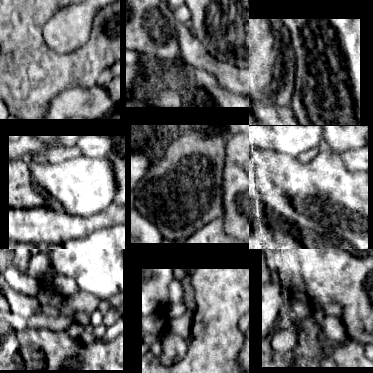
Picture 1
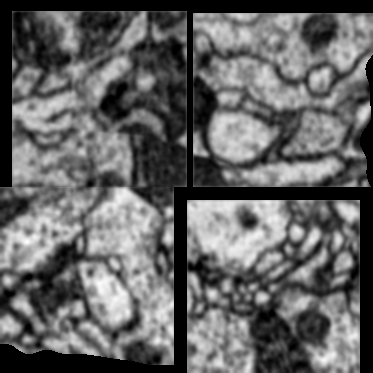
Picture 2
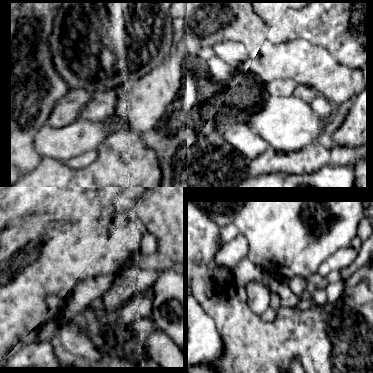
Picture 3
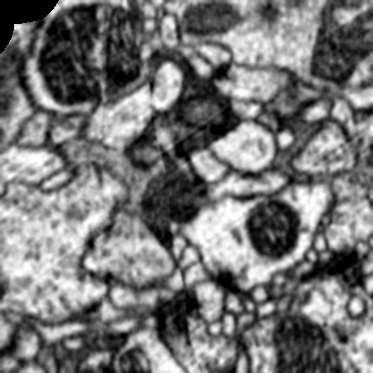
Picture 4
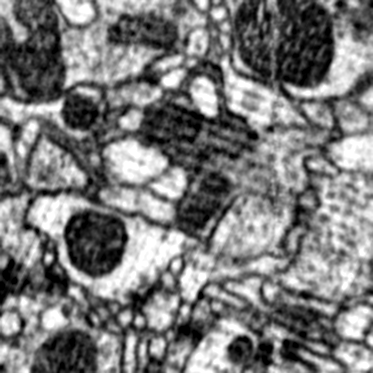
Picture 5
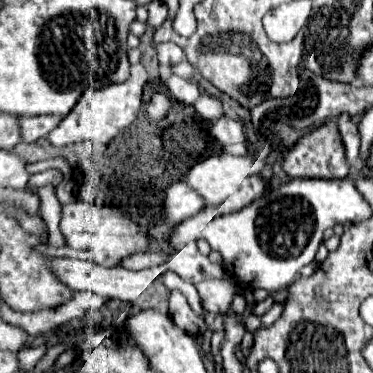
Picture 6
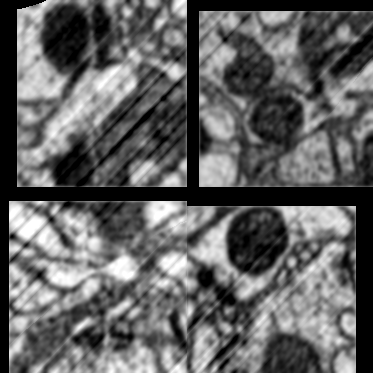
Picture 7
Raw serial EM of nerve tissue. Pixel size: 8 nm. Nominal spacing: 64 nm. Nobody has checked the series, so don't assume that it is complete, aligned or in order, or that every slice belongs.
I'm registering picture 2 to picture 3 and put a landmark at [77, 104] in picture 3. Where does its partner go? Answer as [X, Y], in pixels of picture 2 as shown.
[23, 80]

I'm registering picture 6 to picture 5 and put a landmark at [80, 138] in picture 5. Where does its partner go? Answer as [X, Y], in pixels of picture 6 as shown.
[300, 124]

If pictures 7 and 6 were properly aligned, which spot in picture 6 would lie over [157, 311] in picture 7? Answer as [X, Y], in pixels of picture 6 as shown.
[157, 300]

